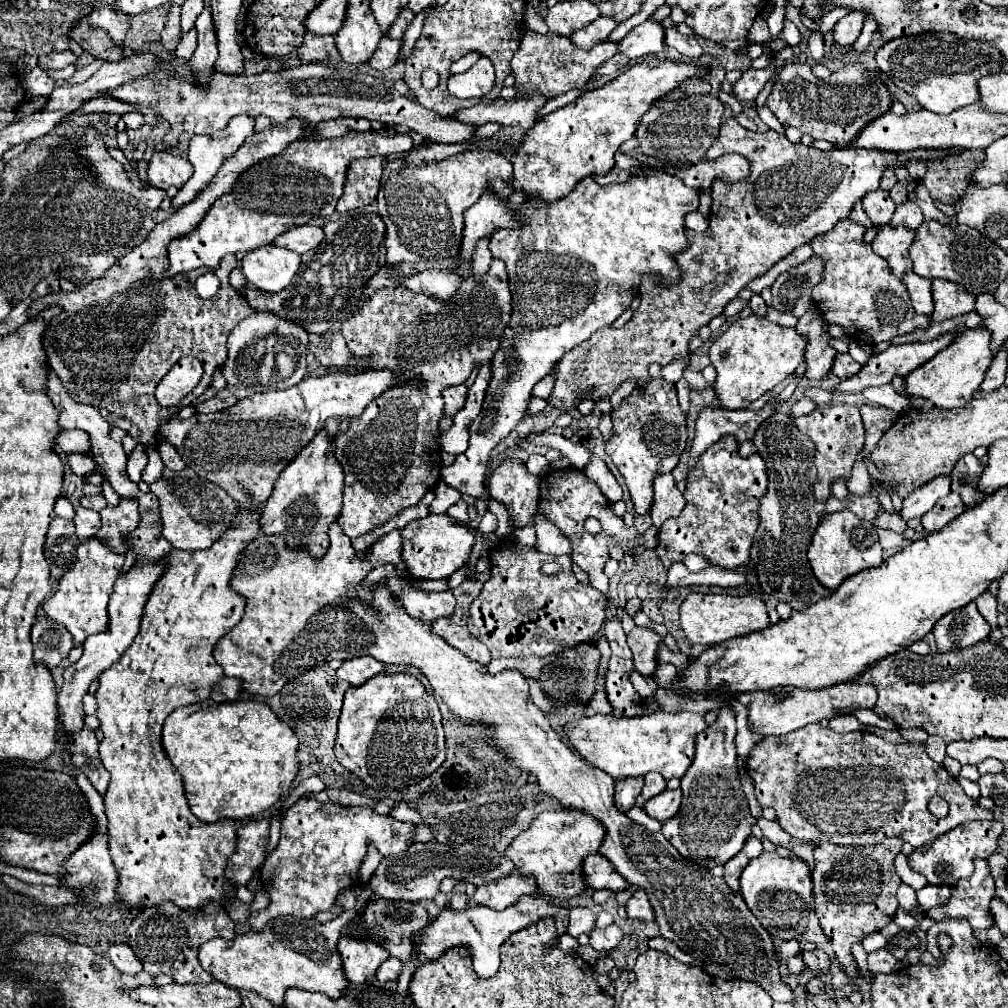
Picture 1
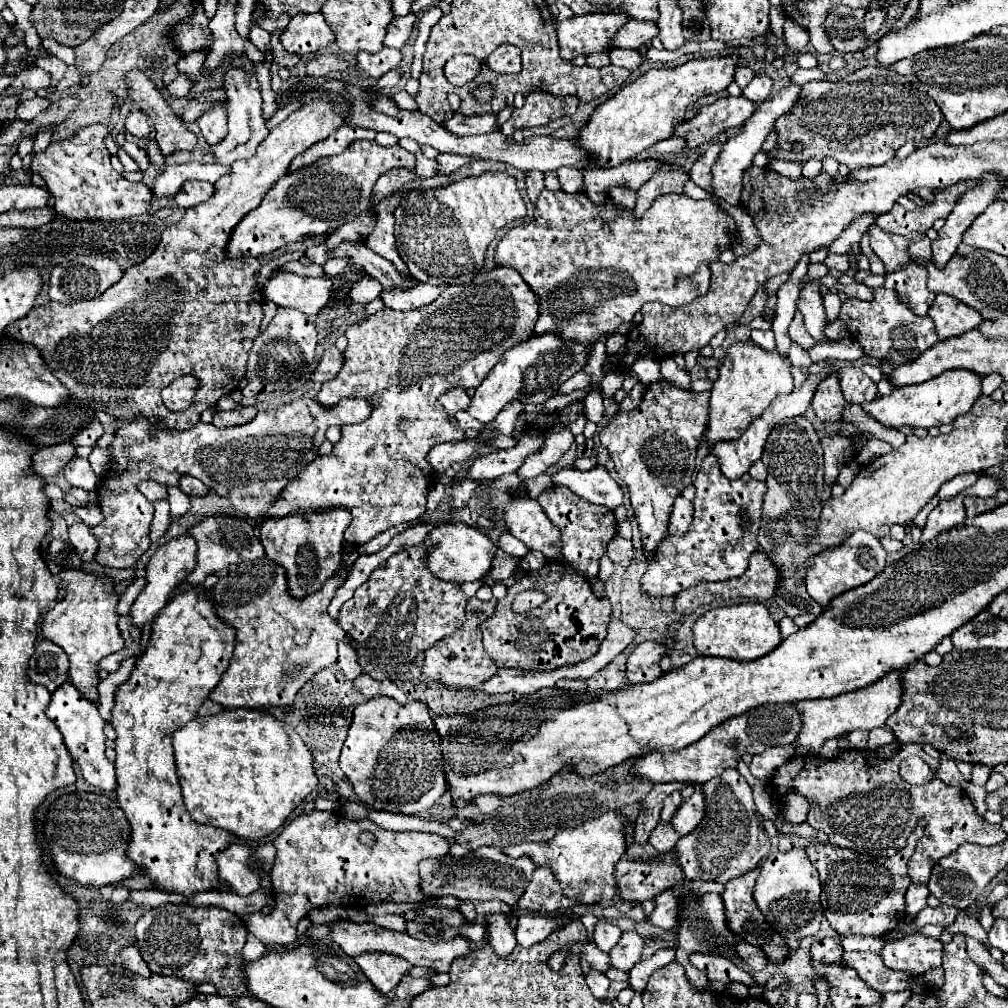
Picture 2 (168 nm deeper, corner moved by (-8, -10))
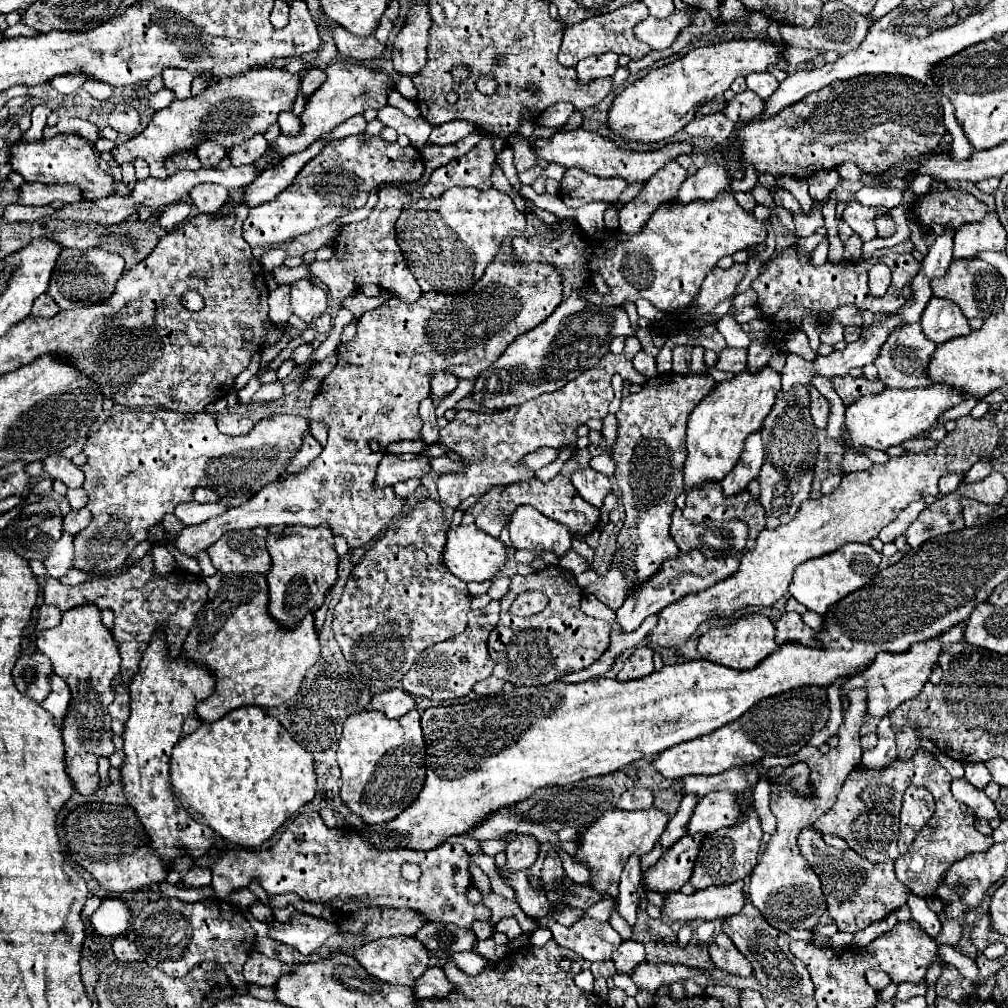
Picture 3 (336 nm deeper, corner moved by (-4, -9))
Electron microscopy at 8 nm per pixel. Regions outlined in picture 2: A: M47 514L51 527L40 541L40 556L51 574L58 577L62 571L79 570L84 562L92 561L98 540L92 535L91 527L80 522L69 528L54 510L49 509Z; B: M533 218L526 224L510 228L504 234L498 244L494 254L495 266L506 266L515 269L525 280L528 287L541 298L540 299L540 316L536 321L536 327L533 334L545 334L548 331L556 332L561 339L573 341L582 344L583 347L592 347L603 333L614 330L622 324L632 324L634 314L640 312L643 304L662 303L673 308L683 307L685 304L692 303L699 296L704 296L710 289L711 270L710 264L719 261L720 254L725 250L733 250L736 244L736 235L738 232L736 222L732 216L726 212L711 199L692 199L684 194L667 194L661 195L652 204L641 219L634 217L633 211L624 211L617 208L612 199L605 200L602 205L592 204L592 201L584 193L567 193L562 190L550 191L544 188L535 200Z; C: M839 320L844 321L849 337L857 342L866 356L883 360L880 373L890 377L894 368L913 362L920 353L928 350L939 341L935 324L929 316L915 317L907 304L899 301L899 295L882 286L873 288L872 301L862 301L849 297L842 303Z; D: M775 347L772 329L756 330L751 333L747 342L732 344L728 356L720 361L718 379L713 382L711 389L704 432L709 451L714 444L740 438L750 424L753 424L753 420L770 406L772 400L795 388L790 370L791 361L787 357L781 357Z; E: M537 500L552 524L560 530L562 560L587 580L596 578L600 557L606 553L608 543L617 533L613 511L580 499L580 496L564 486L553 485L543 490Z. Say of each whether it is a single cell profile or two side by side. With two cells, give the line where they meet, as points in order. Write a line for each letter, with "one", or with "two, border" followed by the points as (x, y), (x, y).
A: two, border (68, 527), (67, 536), (75, 553), (83, 562)
B: one
C: one
D: two, border (750, 339), (763, 348), (774, 349)
E: one

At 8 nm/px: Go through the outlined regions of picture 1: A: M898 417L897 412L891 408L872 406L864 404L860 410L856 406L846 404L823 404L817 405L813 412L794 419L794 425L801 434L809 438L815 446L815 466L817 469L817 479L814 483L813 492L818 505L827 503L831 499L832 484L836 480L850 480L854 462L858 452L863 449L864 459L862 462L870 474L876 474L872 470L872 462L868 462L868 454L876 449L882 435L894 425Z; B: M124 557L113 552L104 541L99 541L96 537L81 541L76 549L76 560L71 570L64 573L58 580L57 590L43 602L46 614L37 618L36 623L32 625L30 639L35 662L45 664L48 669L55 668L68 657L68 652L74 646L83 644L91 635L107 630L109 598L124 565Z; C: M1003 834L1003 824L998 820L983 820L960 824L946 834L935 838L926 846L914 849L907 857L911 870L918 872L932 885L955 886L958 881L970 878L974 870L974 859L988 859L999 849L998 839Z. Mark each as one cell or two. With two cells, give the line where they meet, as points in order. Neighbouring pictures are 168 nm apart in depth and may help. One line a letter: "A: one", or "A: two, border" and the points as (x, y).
A: two, border (859, 410), (865, 427), (863, 448)
B: two, border (46, 613), (68, 630), (75, 645)
C: one

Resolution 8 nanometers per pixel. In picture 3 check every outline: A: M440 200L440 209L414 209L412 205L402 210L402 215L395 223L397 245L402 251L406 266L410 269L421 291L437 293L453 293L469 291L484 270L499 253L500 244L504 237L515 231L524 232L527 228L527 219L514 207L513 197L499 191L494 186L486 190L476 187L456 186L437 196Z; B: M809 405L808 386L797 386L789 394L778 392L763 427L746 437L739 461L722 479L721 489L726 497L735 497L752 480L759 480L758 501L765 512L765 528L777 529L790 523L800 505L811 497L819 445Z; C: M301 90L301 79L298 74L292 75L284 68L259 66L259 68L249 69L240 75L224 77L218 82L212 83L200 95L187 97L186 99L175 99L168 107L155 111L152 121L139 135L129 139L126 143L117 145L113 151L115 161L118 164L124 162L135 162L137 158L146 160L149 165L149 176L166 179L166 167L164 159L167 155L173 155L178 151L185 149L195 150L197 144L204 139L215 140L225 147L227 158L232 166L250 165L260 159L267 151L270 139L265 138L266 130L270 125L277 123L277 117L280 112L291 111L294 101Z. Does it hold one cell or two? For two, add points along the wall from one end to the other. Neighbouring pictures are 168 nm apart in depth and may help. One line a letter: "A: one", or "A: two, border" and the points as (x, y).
A: one
B: two, border (761, 430), (760, 443), (763, 456), (757, 477)
C: two, border (264, 135), (256, 133), (242, 142), (234, 144), (226, 151)

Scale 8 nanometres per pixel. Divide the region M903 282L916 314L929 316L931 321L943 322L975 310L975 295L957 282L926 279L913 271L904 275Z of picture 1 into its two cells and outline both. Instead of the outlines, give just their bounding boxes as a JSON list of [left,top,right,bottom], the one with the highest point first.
[[903,271,934,317],[931,279,976,322]]

